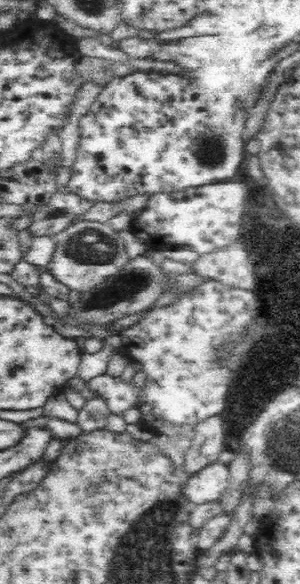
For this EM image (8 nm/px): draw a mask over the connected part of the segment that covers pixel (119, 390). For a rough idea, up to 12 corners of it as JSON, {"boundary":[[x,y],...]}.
{"boundary":[[114,374],[88,381],[89,394],[104,397],[110,413],[137,404],[140,388]]}

